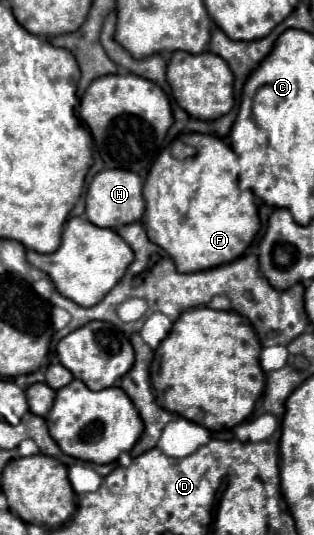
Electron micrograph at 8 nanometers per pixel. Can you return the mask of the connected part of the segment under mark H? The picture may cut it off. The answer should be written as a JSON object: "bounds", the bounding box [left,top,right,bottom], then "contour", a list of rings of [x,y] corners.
{"bounds":[86,168,144,230],"contour":[[[110,168],[94,176],[86,192],[86,218],[92,224],[116,230],[120,226],[142,220],[142,214],[144,214],[144,198],[142,198],[142,180],[138,174],[130,170]]]}

